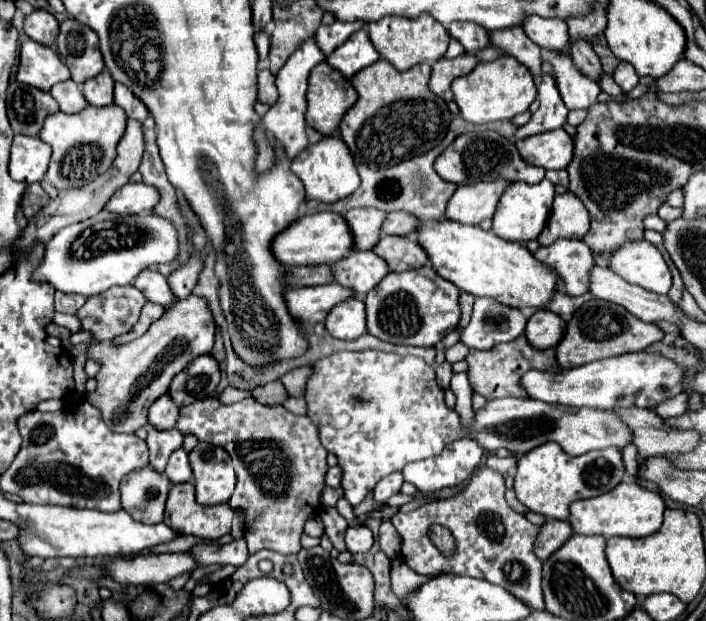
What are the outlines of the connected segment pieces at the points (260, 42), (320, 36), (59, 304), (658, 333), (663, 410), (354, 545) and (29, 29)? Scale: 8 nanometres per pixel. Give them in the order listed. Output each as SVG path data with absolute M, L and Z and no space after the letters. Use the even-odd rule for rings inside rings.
M259 31L254 34L255 45L259 58L264 60L268 57L270 50L269 37L265 31Z
M335 21L333 25L321 25L317 35L315 35L315 41L317 45L321 47L323 55L331 55L331 51L335 51L335 47L339 47L351 33L359 31L363 25L361 23L343 23L343 21Z
M55 293L55 311L61 313L75 313L85 303L85 297L81 295L67 295L67 293Z
M601 299L585 301L567 323L567 333L563 341L557 345L557 361L563 369L579 367L583 363L591 363L605 357L615 357L623 353L635 353L643 351L653 343L659 343L663 339L663 331L655 323L643 323L639 317L631 315L629 311L623 311L623 307L615 303L607 303Z
M675 395L675 397L671 397L671 399L667 399L667 401L663 401L663 403L659 403L659 405L655 405L655 407L651 407L651 411L655 411L659 417L663 417L663 419L667 419L667 417L677 417L677 415L681 415L681 413L685 413L685 407L687 407L687 399L689 399L689 395Z
M365 525L347 527L345 531L345 543L351 553L365 553L373 545L373 533Z
M35 9L31 15L25 17L25 27L23 31L37 43L41 45L55 45L55 39L59 35L59 21L55 19L53 13L43 11L43 9Z

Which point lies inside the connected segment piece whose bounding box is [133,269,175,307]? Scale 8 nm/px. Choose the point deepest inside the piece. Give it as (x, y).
(153, 285)

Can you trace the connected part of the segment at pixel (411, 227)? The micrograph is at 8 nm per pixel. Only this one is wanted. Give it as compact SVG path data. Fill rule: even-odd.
M397 211L397 213L387 213L381 231L385 235L413 235L417 225L419 225L419 221L415 217L407 215L403 211Z

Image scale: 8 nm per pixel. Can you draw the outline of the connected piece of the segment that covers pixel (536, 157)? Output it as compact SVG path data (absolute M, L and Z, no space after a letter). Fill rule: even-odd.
M555 129L517 141L517 149L525 163L543 169L565 169L573 157L573 139L563 129Z

